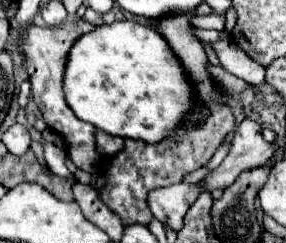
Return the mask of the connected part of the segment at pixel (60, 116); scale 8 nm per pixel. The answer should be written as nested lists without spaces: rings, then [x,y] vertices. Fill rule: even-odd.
[[[79,18],[77,22],[67,22],[63,28],[37,28],[37,26],[29,26],[25,30],[25,40],[21,42],[21,50],[25,54],[25,66],[29,72],[29,82],[31,82],[31,90],[33,90],[33,100],[39,106],[39,110],[45,116],[45,122],[51,130],[59,132],[61,136],[67,138],[69,148],[67,154],[73,160],[73,164],[85,172],[95,172],[97,170],[97,162],[99,162],[99,154],[95,150],[95,128],[83,120],[79,120],[73,110],[67,106],[67,102],[63,100],[63,60],[67,58],[67,52],[71,48],[71,44],[93,30],[93,24],[85,22],[83,18]]]

